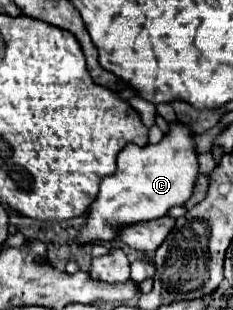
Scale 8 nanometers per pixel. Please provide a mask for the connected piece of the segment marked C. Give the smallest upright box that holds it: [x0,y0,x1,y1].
[76,125,198,245]

